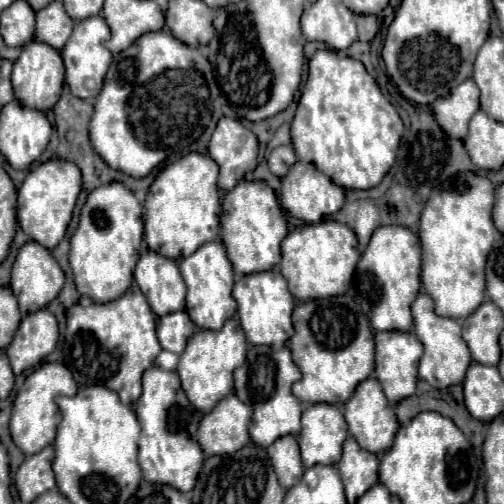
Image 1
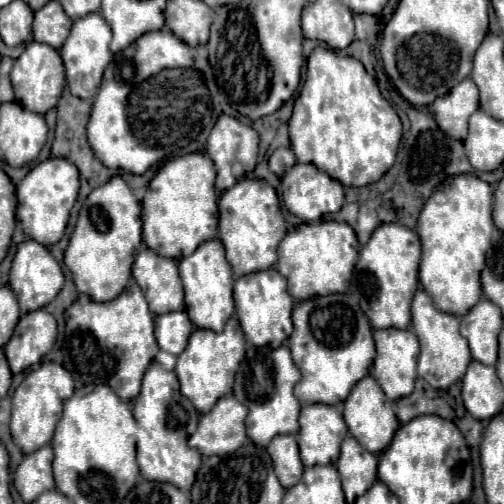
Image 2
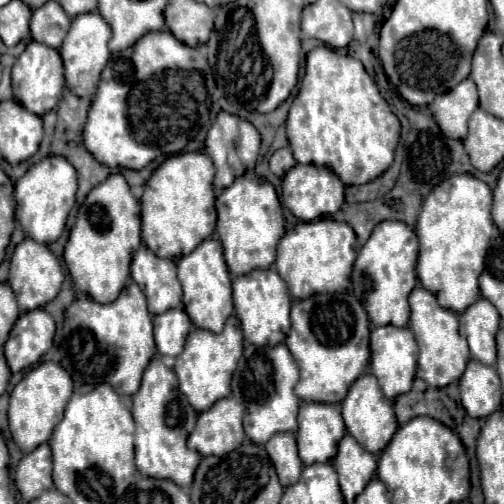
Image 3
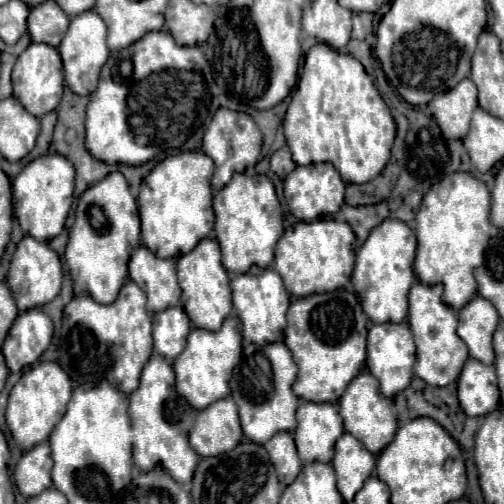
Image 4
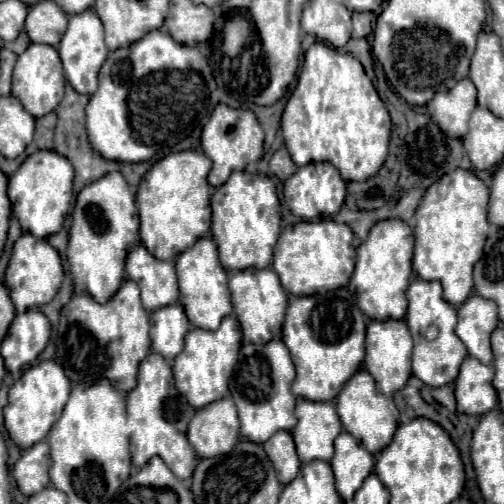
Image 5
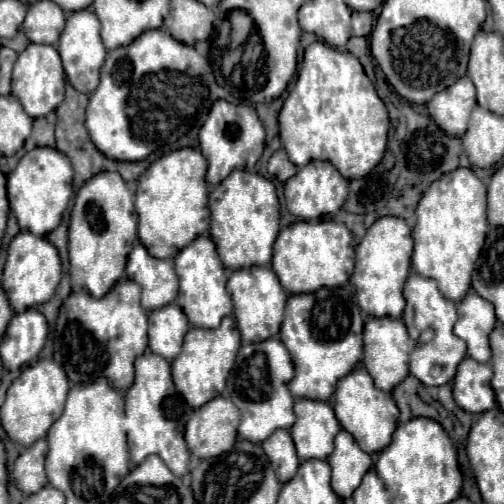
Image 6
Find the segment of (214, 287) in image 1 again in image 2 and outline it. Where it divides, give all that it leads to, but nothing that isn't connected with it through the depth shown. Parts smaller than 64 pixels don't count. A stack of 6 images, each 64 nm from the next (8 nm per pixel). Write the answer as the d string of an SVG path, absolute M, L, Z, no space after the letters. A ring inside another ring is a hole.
M208 240L196 248L192 256L186 256L180 260L180 278L186 292L186 312L190 320L196 324L196 328L208 328L214 332L220 332L226 324L226 320L234 312L234 300L232 300L232 268L228 260L224 258L224 246L220 240Z

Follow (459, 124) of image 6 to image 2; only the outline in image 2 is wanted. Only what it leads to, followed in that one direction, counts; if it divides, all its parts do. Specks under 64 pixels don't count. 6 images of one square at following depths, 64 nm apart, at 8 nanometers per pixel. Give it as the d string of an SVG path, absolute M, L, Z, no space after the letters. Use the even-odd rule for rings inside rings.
M466 78L458 86L452 88L448 96L440 96L430 106L438 126L442 132L456 140L464 140L468 134L468 118L478 108L478 88L476 84Z

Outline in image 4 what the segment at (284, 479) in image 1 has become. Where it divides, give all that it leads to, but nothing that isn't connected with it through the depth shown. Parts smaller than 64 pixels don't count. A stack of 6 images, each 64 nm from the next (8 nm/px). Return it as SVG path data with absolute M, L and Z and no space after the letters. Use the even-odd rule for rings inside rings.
M278 432L276 436L272 436L264 444L264 448L266 448L266 452L268 452L268 456L276 468L278 480L284 486L292 484L296 480L296 476L300 474L300 468L302 468L292 434L290 432Z

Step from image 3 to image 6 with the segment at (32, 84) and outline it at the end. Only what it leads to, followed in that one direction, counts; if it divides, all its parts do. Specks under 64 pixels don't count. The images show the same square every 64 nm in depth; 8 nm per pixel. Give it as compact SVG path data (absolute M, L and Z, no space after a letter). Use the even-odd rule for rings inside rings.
M28 44L28 48L18 56L12 76L12 94L20 100L20 104L32 118L40 118L56 110L56 106L64 100L64 84L64 68L54 46Z

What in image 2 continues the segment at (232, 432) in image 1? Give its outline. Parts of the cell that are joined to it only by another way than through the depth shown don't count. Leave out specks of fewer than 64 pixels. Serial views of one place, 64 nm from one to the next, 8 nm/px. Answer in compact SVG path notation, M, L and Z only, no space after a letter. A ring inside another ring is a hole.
M234 396L220 398L216 406L200 418L188 444L198 448L204 456L226 456L236 452L236 448L246 442L246 414L248 410Z

